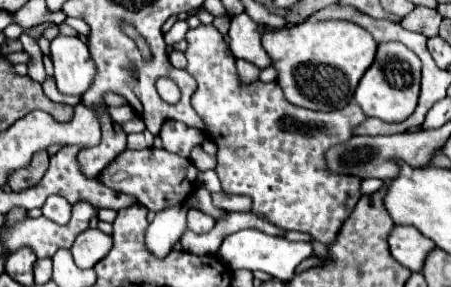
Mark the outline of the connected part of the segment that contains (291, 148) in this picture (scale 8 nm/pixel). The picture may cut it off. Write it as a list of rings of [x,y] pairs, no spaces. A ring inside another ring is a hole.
[[[202,25],[202,27],[196,27],[196,29],[190,29],[188,35],[186,35],[186,41],[188,41],[188,49],[186,49],[186,59],[188,59],[188,65],[186,65],[186,71],[196,79],[198,87],[192,95],[192,107],[196,109],[196,113],[202,117],[206,129],[206,137],[212,137],[212,141],[216,143],[218,147],[218,177],[222,181],[222,191],[228,193],[228,195],[246,195],[252,199],[252,213],[260,213],[260,217],[268,217],[274,225],[280,225],[280,229],[294,229],[294,231],[302,231],[302,233],[308,233],[312,235],[316,241],[320,243],[332,243],[342,221],[352,213],[356,201],[360,199],[360,183],[362,179],[360,177],[352,177],[352,175],[338,175],[338,173],[330,173],[328,169],[328,163],[326,163],[326,151],[332,147],[332,145],[342,145],[344,141],[352,139],[354,137],[354,129],[358,125],[362,125],[368,117],[360,111],[360,107],[356,105],[356,101],[350,101],[348,107],[344,109],[334,109],[334,111],[310,111],[310,109],[304,109],[304,107],[298,107],[298,105],[292,105],[286,101],[282,89],[278,83],[262,83],[262,81],[252,81],[252,85],[240,85],[240,77],[236,77],[236,59],[228,55],[228,49],[226,49],[226,43],[220,35],[220,31],[212,25]]]

